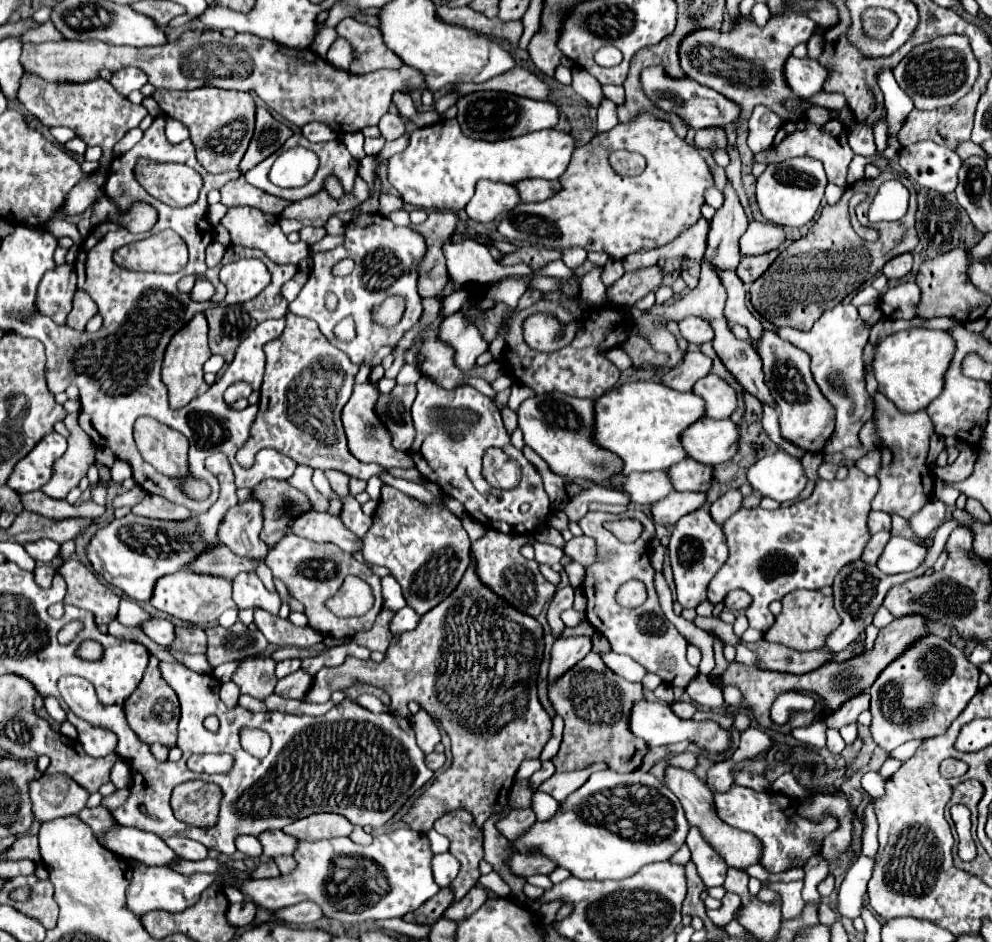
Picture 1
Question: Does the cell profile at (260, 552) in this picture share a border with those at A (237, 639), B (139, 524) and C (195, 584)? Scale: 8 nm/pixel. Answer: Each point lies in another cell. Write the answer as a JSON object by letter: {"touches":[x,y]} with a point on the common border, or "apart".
{"A":"apart","B":{"touches":[221,521]},"C":"apart"}

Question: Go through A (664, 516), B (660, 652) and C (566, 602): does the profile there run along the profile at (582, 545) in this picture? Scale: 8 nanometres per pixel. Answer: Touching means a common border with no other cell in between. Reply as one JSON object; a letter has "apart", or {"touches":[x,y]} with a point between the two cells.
{"A":"apart","B":{"touches":[596,548]},"C":"apart"}

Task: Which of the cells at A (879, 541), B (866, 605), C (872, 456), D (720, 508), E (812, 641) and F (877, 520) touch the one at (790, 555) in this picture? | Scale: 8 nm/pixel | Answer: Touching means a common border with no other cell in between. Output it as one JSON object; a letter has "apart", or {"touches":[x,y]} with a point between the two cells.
{"A":{"touches":[865,545]},"B":{"touches":[842,568]},"C":{"touches":[862,470]},"D":{"touches":[731,516]},"E":{"touches":[800,589]},"F":{"touches":[867,523]}}

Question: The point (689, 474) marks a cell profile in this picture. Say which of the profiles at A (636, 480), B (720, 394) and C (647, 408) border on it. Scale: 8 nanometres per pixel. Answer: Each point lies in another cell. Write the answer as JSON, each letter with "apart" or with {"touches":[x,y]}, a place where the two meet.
{"A":{"touches":[670,480]},"B":"apart","C":{"touches":[677,462]}}

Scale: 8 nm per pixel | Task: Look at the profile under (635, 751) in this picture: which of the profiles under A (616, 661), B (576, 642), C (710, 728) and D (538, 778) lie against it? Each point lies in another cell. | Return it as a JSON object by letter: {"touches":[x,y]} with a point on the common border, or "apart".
{"A":{"touches":[616,672]},"B":{"touches":[570,668]},"C":{"touches":[629,727]},"D":{"touches":[554,765]}}

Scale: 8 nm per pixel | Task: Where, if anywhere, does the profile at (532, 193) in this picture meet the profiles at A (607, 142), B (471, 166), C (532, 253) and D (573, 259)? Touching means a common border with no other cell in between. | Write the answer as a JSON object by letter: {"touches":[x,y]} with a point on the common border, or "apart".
{"A":{"touches":[546,198]},"B":{"touches":[536,179]},"C":"apart","D":"apart"}

